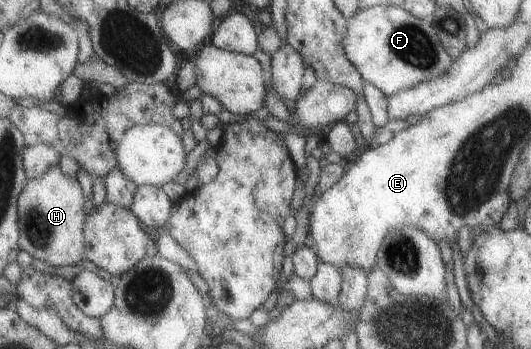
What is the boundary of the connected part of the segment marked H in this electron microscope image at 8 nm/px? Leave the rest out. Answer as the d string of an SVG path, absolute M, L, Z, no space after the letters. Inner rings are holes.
M50 167L42 177L29 179L26 187L18 197L18 221L21 249L32 258L45 261L52 267L68 267L81 265L85 259L85 221L82 187L76 175L68 176L62 173L60 167Z

